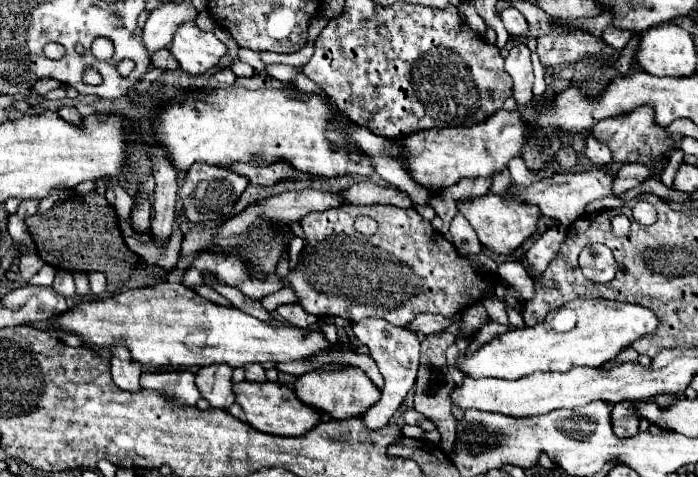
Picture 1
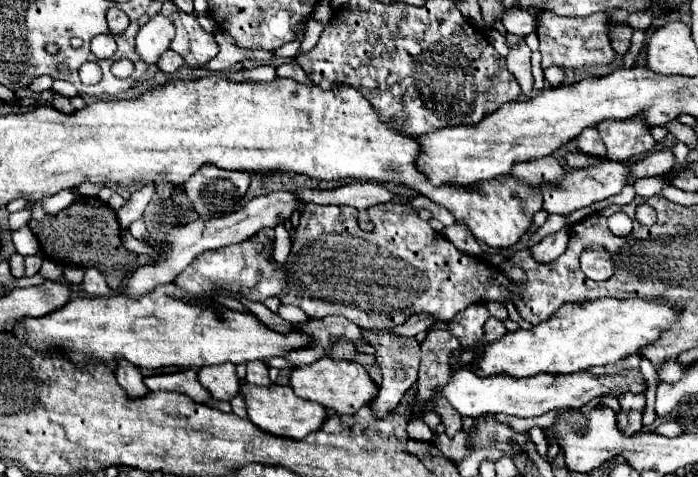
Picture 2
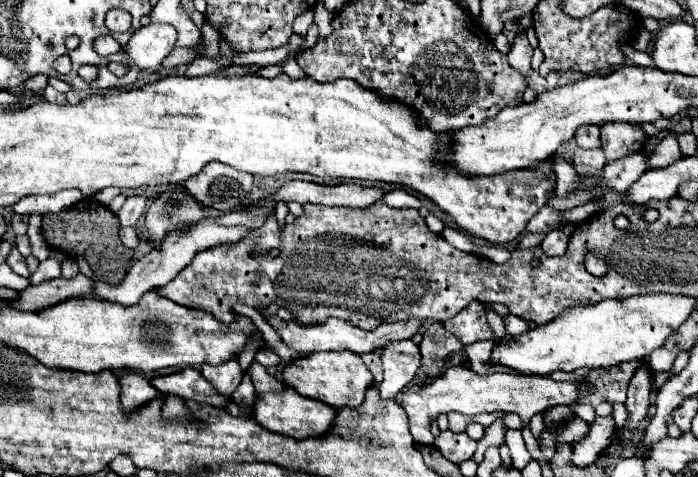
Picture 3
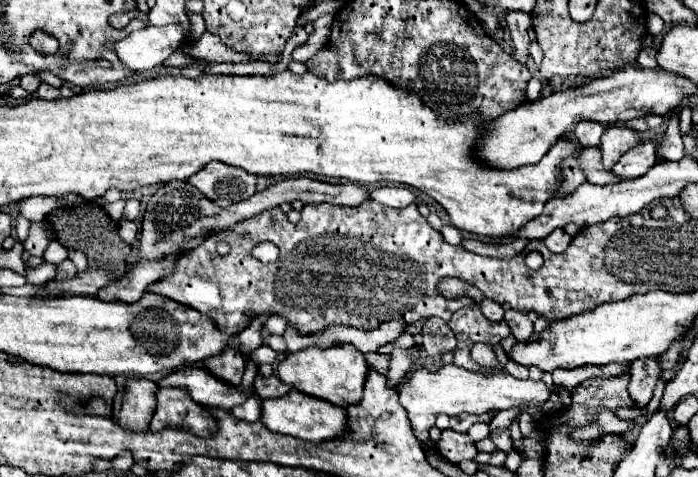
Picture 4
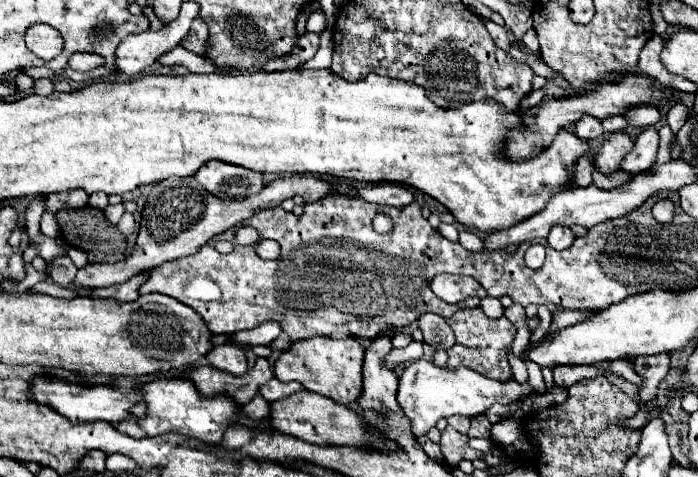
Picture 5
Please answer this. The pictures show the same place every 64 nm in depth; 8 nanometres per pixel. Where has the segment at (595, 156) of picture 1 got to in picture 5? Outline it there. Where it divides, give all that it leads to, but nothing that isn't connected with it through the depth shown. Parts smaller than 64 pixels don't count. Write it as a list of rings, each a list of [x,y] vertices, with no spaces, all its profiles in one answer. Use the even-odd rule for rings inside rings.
[[[584,114],[584,116],[574,124],[574,132],[576,132],[580,138],[594,140],[594,138],[598,138],[598,136],[604,132],[604,128],[602,128],[600,120],[596,120],[596,118],[590,116],[590,114]]]

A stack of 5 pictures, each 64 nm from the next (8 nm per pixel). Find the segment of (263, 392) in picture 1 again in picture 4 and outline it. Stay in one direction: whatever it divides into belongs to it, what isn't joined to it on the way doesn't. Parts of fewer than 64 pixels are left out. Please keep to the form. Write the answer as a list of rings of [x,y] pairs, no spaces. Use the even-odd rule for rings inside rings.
[[[292,390],[292,392],[288,392],[288,396],[262,402],[262,424],[270,432],[286,434],[286,436],[294,436],[300,440],[320,444],[326,440],[342,438],[344,432],[348,434],[348,412],[346,412],[346,408],[328,404],[328,400],[308,396],[300,390]]]

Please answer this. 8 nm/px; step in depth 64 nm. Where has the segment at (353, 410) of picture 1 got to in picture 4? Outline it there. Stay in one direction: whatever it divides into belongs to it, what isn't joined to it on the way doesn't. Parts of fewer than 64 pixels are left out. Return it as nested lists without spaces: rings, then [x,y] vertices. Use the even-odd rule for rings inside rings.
[[[314,344],[304,350],[288,354],[278,364],[278,378],[284,384],[290,384],[304,394],[328,400],[344,408],[350,404],[358,404],[362,400],[366,372],[368,372],[368,364],[364,354],[360,354],[360,350],[356,350],[352,344],[334,344],[330,348],[322,348]]]

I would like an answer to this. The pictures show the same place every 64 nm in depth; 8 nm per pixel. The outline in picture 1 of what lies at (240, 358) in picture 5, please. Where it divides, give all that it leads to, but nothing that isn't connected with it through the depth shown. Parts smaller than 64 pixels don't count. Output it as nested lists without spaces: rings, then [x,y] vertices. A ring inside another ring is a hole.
[[[212,364],[196,372],[196,386],[212,408],[230,408],[236,400],[232,390],[232,368],[228,364]]]

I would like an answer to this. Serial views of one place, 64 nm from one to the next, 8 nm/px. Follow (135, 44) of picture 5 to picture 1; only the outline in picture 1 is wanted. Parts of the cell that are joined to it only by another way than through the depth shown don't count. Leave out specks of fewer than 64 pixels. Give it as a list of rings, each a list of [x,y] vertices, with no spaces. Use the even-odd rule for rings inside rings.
[[[168,2],[158,6],[154,12],[150,12],[142,30],[142,42],[148,54],[152,56],[154,52],[166,48],[172,42],[180,22],[194,20],[196,14],[198,14],[196,8],[188,2],[182,2],[182,4]]]

